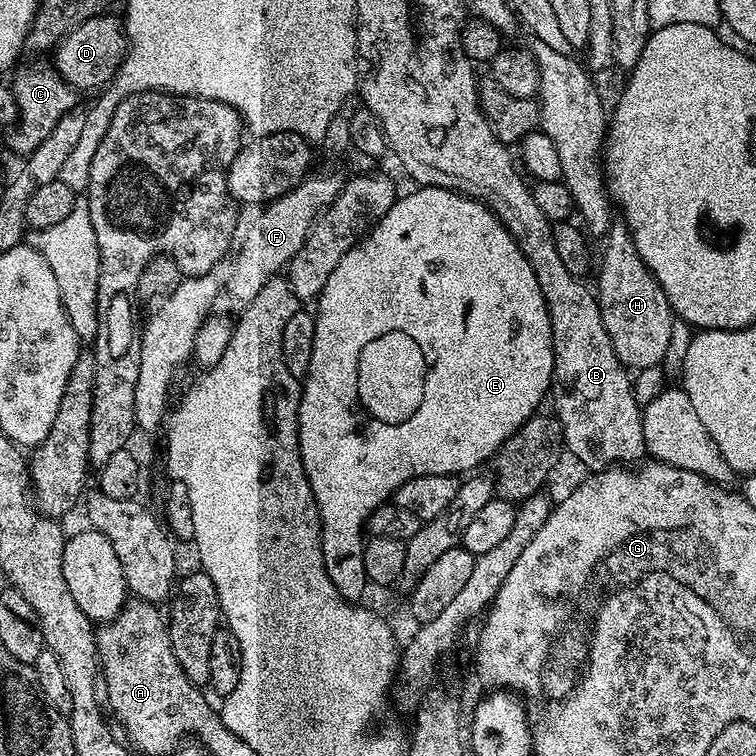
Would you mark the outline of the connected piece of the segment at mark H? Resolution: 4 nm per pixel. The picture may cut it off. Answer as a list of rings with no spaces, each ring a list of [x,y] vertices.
[[[613,223],[604,242],[604,261],[601,264],[599,261],[598,264],[598,299],[606,334],[610,334],[610,342],[625,368],[639,370],[660,364],[670,343],[671,326],[674,321],[670,302],[654,274],[642,260],[642,254],[636,249],[627,224]]]

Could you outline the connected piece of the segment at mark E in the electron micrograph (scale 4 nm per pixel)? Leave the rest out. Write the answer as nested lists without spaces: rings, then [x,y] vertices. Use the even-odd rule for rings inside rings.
[[[416,186],[413,187],[413,189],[413,192],[408,192],[405,196],[403,193],[403,195],[397,198],[394,202],[394,206],[390,206],[390,210],[387,214],[384,215],[377,224],[372,225],[367,235],[357,239],[353,248],[342,258],[342,262],[338,262],[338,266],[334,266],[334,274],[330,274],[330,278],[326,278],[326,286],[320,291],[320,295],[314,304],[314,315],[316,317],[316,325],[314,326],[314,351],[310,353],[308,374],[303,377],[302,380],[300,413],[298,414],[298,422],[300,423],[300,457],[304,463],[306,478],[310,482],[312,499],[316,501],[316,511],[320,518],[320,549],[322,550],[322,558],[324,559],[324,569],[330,578],[330,582],[334,582],[334,590],[338,590],[340,597],[349,602],[363,601],[360,599],[364,596],[364,587],[369,587],[370,584],[367,574],[364,573],[364,546],[366,543],[366,525],[371,516],[371,512],[375,510],[375,508],[389,503],[389,501],[395,497],[398,486],[402,486],[402,482],[406,482],[410,478],[425,476],[426,474],[446,474],[447,476],[468,474],[473,470],[479,469],[476,468],[479,464],[486,463],[487,465],[489,461],[495,457],[503,444],[507,442],[507,440],[514,435],[528,419],[537,415],[539,408],[536,407],[538,407],[543,400],[545,403],[546,397],[549,395],[552,386],[554,346],[552,345],[552,327],[550,326],[550,314],[546,306],[546,298],[538,286],[538,278],[534,274],[530,262],[522,254],[522,250],[517,246],[514,237],[510,235],[506,226],[482,203],[482,201],[476,200],[472,196],[465,195],[463,192],[455,192],[453,188]]]

